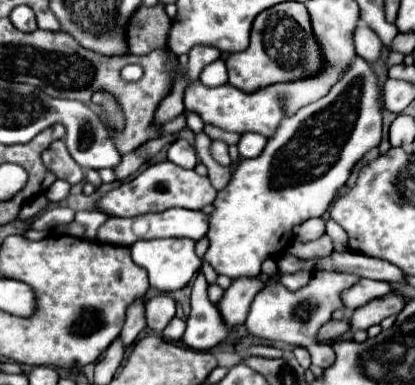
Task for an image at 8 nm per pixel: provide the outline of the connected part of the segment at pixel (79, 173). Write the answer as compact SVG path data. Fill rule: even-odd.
M57 140L53 142L45 152L43 152L43 162L47 166L49 172L53 172L57 178L69 182L69 184L77 184L83 178L83 170L77 162L73 162L73 158L69 156L65 142Z

